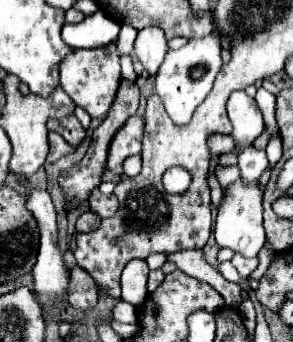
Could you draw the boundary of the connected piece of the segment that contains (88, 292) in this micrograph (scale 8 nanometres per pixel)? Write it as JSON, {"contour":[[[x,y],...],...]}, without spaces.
{"contour":[[[76,265],[72,269],[72,281],[68,287],[68,303],[74,309],[86,311],[86,309],[96,307],[98,299],[100,299],[100,291],[98,291],[96,283],[92,281],[92,277],[82,267]]]}

